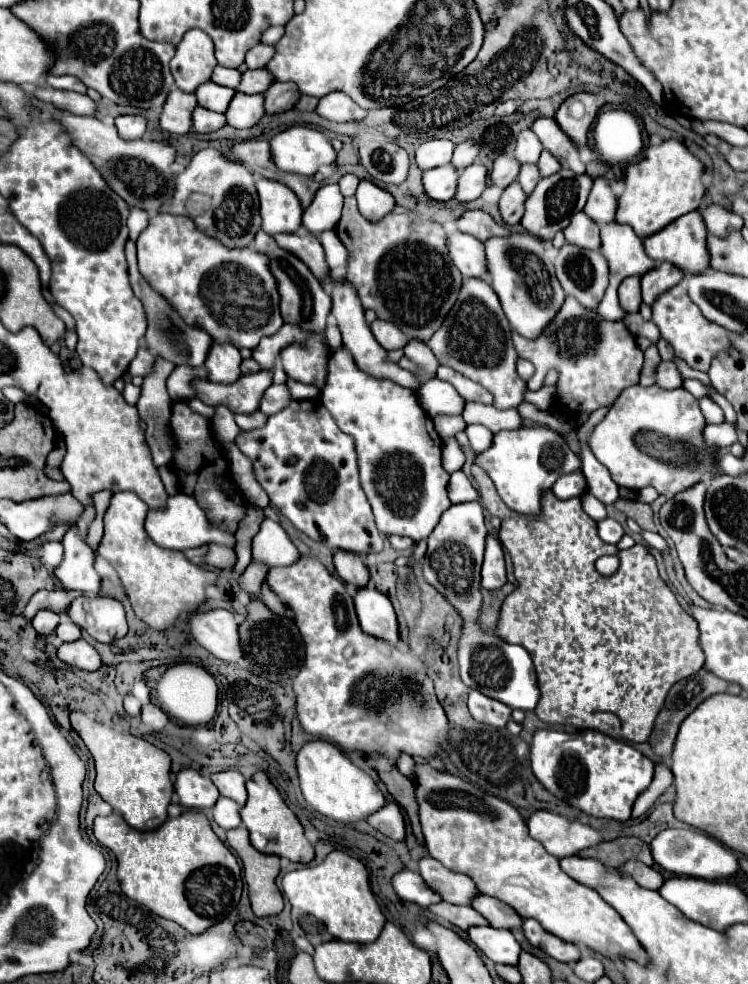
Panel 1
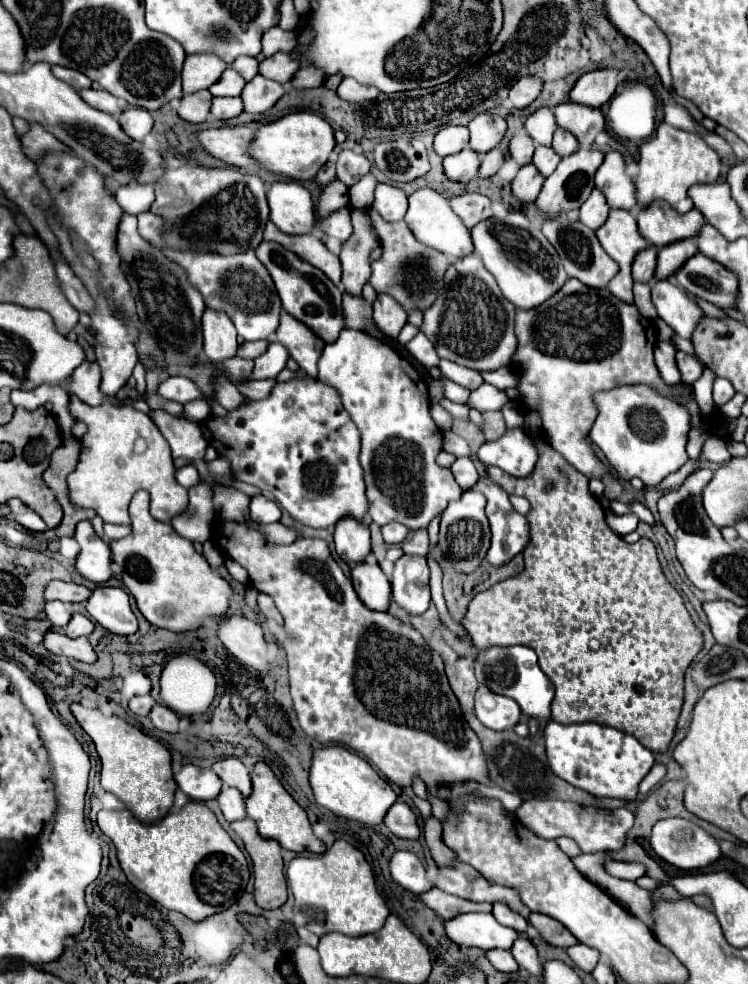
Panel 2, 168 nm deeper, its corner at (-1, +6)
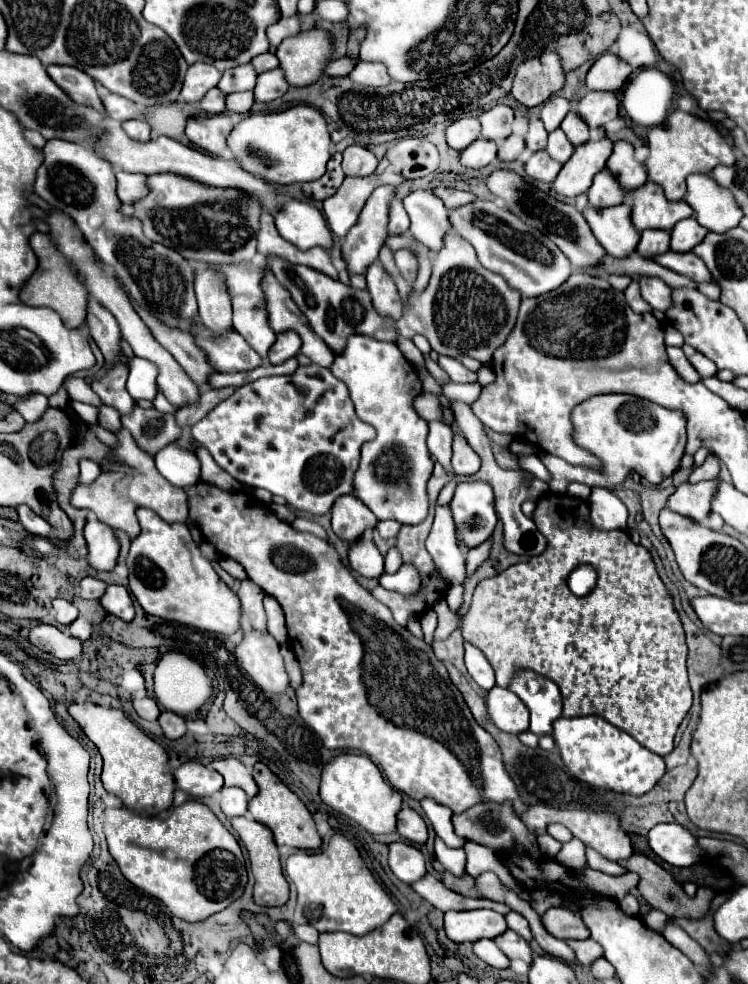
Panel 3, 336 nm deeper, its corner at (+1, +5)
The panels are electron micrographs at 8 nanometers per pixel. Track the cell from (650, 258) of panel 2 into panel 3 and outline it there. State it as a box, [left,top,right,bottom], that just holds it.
[637,231,669,259]

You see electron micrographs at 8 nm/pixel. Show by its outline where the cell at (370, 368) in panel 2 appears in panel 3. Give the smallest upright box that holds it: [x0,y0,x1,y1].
[329,335,433,525]

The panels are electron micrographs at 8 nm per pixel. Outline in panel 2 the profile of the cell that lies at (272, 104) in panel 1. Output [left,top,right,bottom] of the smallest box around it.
[293,66,325,88]

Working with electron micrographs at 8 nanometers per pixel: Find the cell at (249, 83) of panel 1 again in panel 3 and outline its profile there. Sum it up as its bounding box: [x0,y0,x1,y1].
[275,29,331,87]

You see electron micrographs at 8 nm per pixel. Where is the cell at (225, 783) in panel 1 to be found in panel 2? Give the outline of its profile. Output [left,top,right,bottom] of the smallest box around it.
[211,758,251,798]

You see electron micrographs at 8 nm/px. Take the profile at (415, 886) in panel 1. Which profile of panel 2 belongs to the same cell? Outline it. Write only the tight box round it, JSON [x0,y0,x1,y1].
[389,850,431,894]

